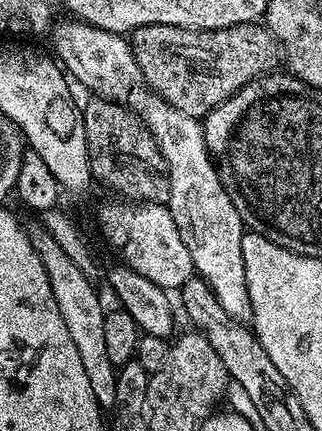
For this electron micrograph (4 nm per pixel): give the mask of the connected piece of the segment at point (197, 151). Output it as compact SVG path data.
M67 21L57 26L55 23L50 30L54 54L61 67L92 90L88 92L95 97L126 106L144 121L144 127L154 136L168 165L170 196L166 205L174 216L174 224L178 224L182 244L186 244L190 252L193 271L212 289L214 296L218 296L218 304L222 304L234 320L251 323L252 305L246 288L246 264L242 260L242 236L246 227L206 148L203 125L150 89L138 60L132 55L132 43L125 35L106 32L88 22Z

